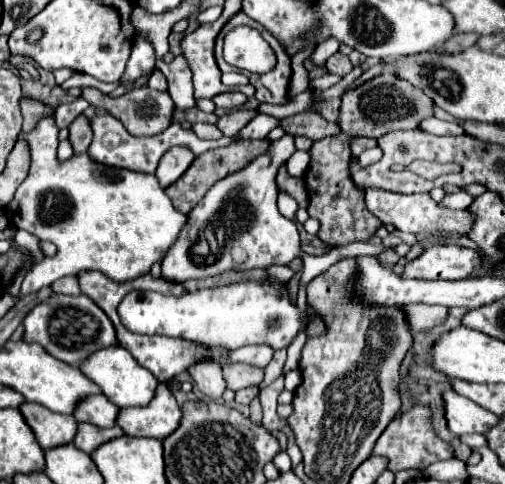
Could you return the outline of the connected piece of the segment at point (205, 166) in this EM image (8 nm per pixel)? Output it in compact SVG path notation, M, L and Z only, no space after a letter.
M236 138L232 144L224 146L224 148L214 148L214 150L208 150L200 156L194 158L192 166L184 172L184 178L180 178L176 184L168 186L166 188L166 194L170 196L172 204L176 206L176 210L180 210L182 214L188 214L198 202L200 198L204 198L204 194L222 178L226 178L228 174L234 174L234 172L240 172L244 170L254 158L258 158L260 154L264 154L270 146L270 140L268 138L262 138L262 140L248 140L248 138Z

